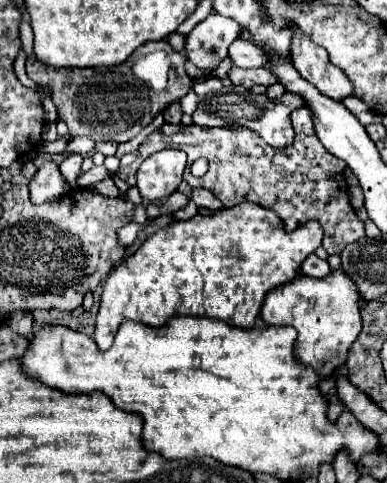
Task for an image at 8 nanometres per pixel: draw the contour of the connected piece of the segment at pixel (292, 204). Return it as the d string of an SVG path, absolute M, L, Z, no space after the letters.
M305 107L295 109L295 143L289 145L289 147L285 147L285 149L275 149L275 147L267 145L255 131L245 129L245 127L231 125L231 127L213 127L213 129L207 129L207 127L199 127L199 125L185 127L185 125L163 123L157 131L153 131L149 135L147 141L143 141L143 145L141 145L141 159L135 161L131 167L121 167L115 175L121 177L123 181L127 181L129 187L133 187L135 185L135 171L139 169L139 163L143 161L143 157L149 157L151 153L157 153L157 151L167 149L167 147L185 151L191 163L197 157L205 157L209 161L209 171L203 177L195 179L191 175L185 181L191 187L209 189L219 201L223 201L223 207L235 207L239 203L243 203L243 201L257 203L257 205L261 205L265 209L273 209L285 221L285 227L289 231L295 231L299 225L303 225L309 219L319 219L321 221L321 227L325 231L323 247L325 247L325 251L329 255L341 253L341 249L345 249L345 245L349 245L349 243L353 243L353 241L357 241L357 239L361 239L365 235L363 221L359 221L359 217L355 215L355 209L349 203L349 189L347 189L347 183L345 183L345 177L343 177L343 169L347 165L341 159L337 159L335 155L331 155L321 145L321 141L313 133L311 113Z

